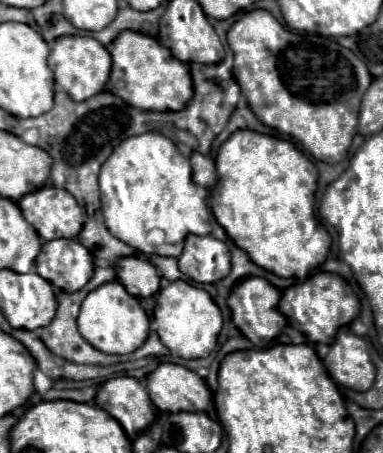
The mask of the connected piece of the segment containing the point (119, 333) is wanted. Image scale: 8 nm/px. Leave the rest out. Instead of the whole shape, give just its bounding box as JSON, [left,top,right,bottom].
[78,282,148,354]

